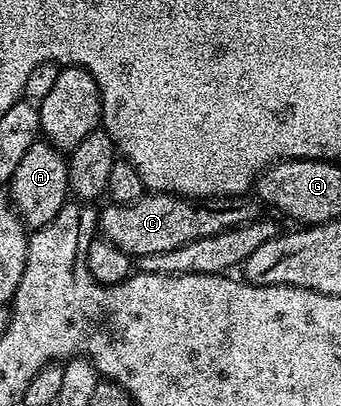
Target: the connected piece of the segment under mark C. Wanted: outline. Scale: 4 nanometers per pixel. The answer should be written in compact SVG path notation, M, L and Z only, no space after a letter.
M154 193L131 201L129 205L108 203L98 213L98 233L101 238L118 247L129 257L139 259L173 251L200 237L218 235L236 225L253 220L254 213L240 197L201 197L189 200L177 197L175 193Z

